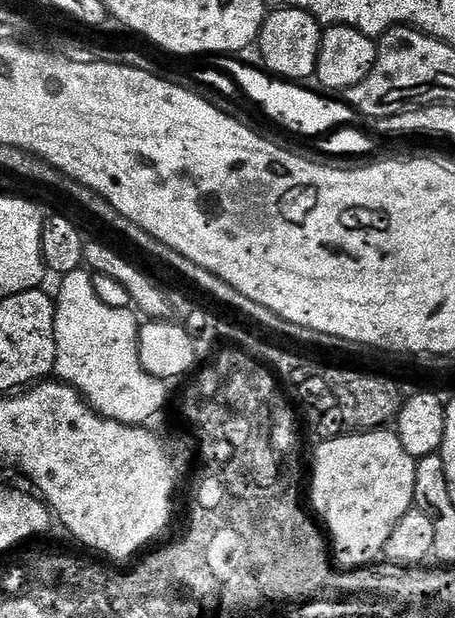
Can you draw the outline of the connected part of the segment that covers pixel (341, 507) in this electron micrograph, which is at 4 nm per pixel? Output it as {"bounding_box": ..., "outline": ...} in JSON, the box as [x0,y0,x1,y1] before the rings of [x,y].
{"bounding_box":[308,429,416,569],"outline":[[[390,429],[337,435],[335,439],[323,439],[317,445],[314,464],[308,467],[308,503],[332,544],[332,558],[342,569],[373,564],[381,556],[392,529],[396,529],[396,521],[414,506],[416,461]]]}

